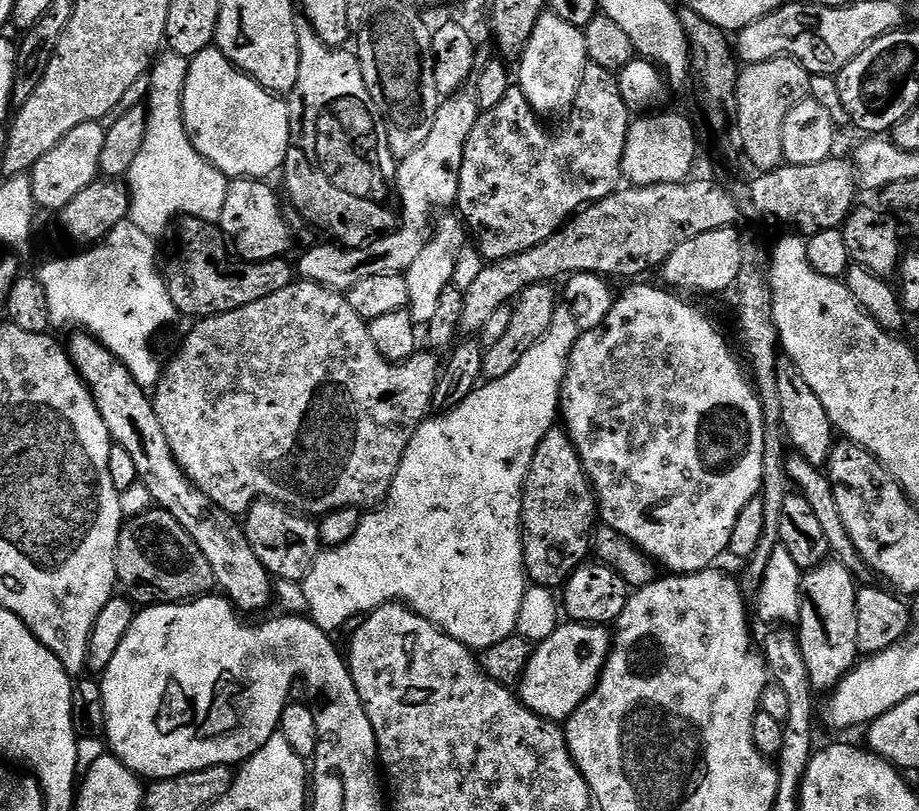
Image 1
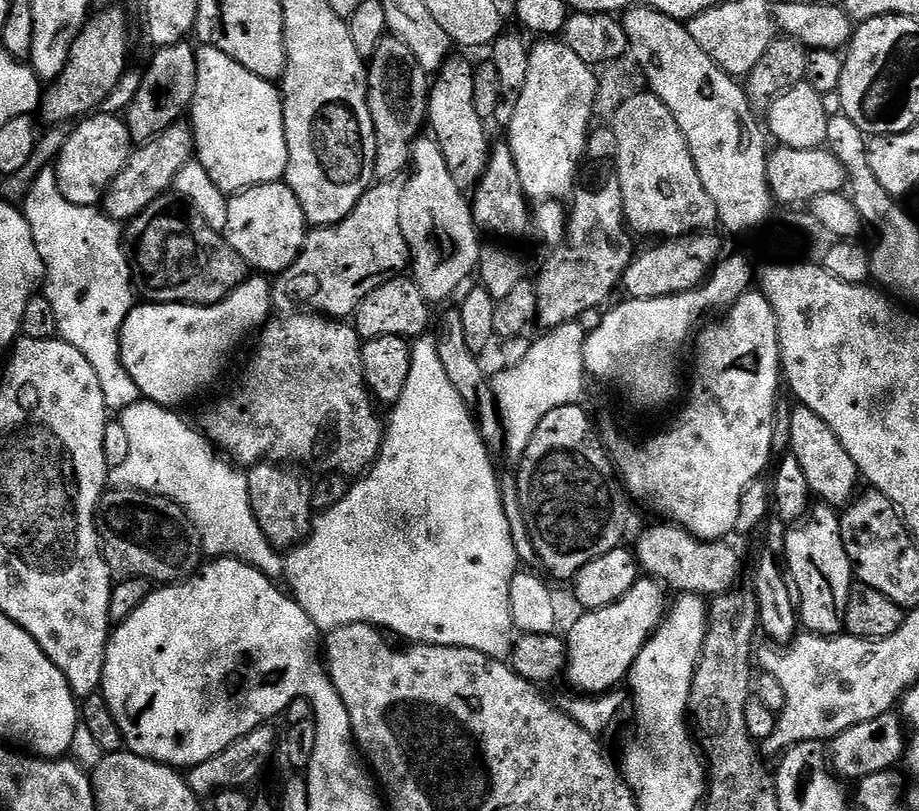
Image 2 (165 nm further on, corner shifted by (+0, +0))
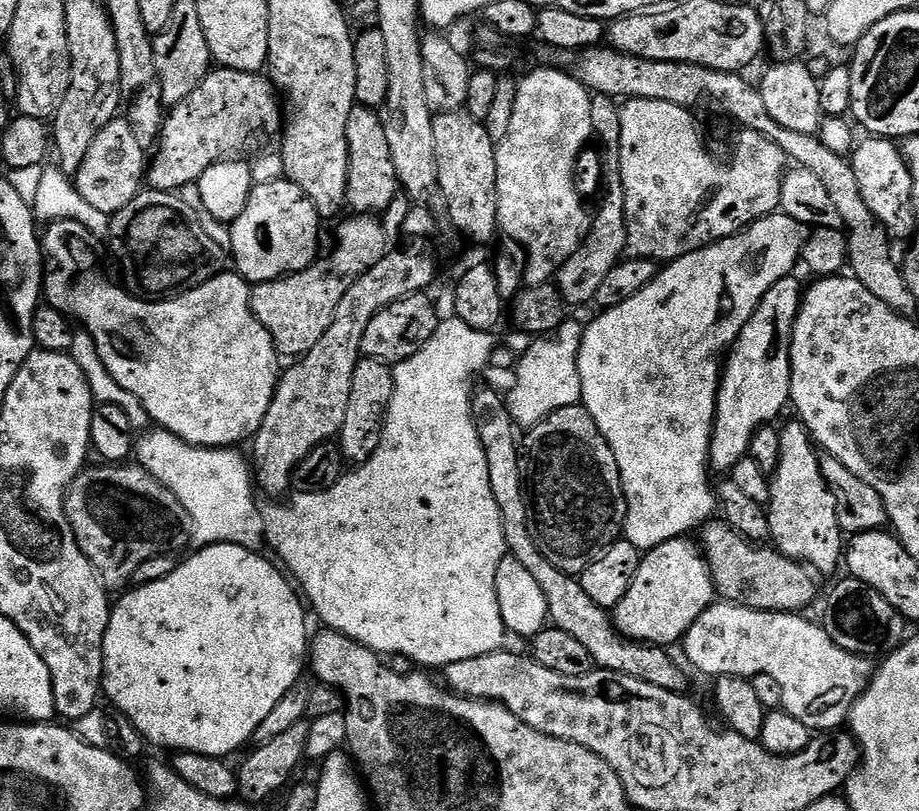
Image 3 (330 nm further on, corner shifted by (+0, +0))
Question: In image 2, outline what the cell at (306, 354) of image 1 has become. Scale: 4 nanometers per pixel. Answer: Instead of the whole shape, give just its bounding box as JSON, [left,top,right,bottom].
[198,314,386,478]

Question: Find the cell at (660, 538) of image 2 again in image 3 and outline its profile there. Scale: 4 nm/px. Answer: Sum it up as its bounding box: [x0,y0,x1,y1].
[699,519,815,613]

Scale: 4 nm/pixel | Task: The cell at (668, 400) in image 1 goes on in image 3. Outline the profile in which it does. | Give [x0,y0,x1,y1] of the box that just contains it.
[710,275,802,474]

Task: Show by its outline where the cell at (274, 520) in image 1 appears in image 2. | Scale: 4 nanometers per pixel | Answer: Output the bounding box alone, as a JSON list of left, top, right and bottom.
[247,462,314,550]

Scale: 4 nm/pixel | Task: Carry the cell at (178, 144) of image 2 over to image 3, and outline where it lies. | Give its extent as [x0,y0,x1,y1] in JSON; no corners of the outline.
[146,67,282,193]

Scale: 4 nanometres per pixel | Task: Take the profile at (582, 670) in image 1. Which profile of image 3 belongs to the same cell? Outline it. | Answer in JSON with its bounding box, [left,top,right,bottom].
[614,538,717,646]

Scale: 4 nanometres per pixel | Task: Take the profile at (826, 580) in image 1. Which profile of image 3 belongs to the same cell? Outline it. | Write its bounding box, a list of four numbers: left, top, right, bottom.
[766,422,846,573]

